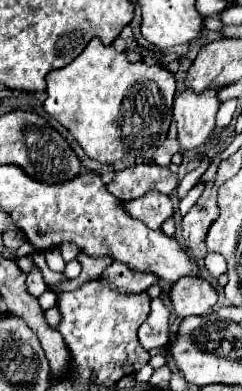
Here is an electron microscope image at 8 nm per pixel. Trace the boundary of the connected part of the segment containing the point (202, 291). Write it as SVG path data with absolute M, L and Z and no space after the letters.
M182 277L174 283L170 299L180 317L208 315L218 303L218 293L202 277Z

